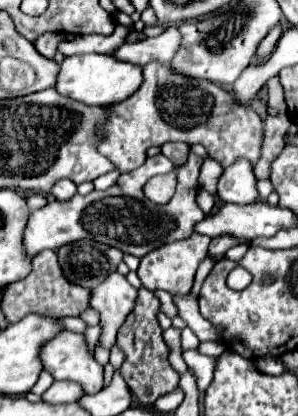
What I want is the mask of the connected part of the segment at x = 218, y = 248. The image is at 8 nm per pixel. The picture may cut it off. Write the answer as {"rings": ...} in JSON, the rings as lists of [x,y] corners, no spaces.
{"rings":[[[222,234],[222,236],[216,236],[212,238],[210,242],[210,254],[218,258],[224,256],[224,252],[236,244],[246,244],[246,246],[252,246],[252,240],[246,240],[246,238],[238,238],[238,236],[230,236],[230,234]]]}

